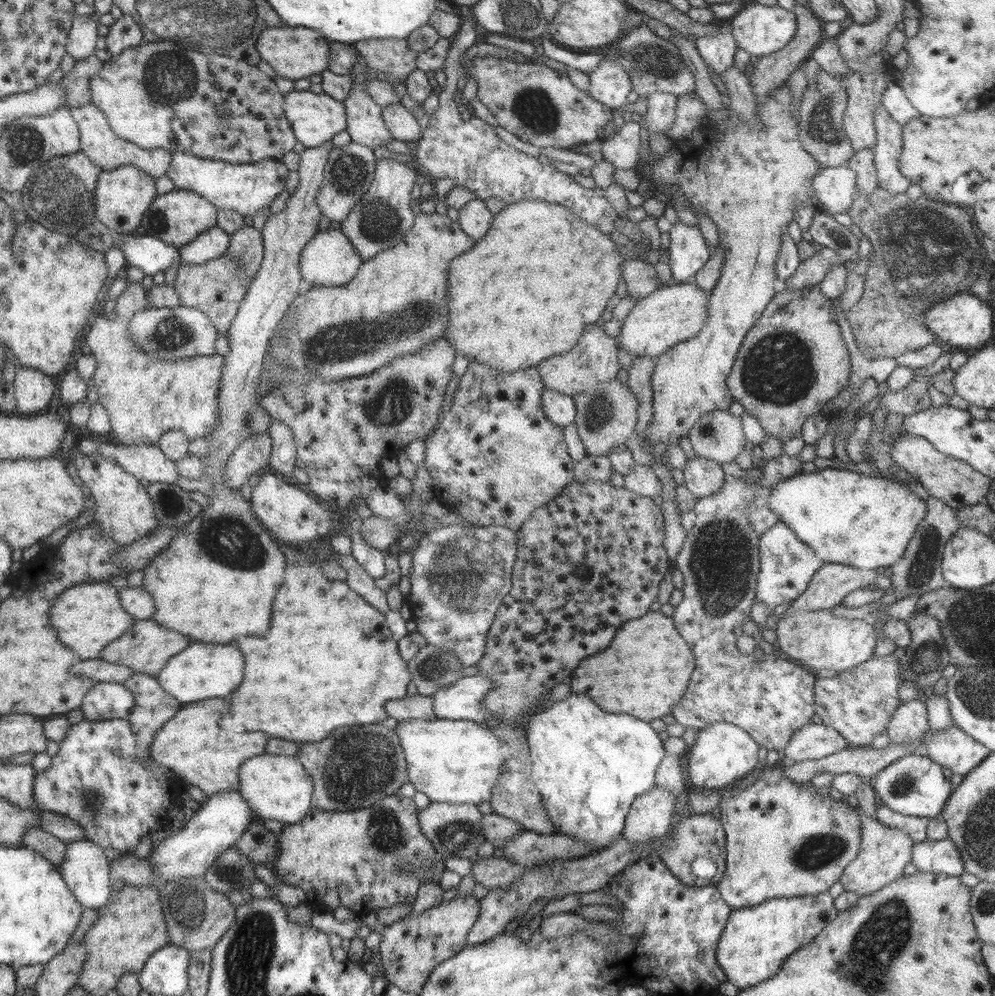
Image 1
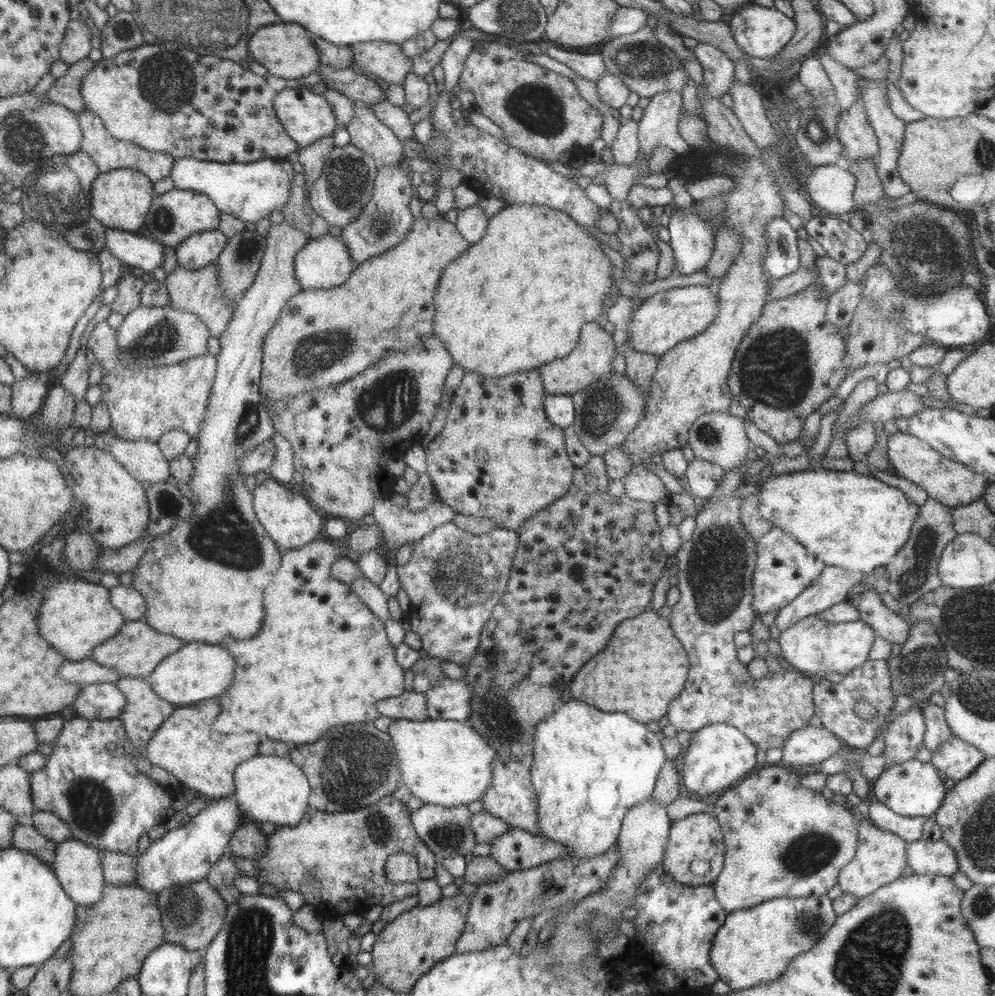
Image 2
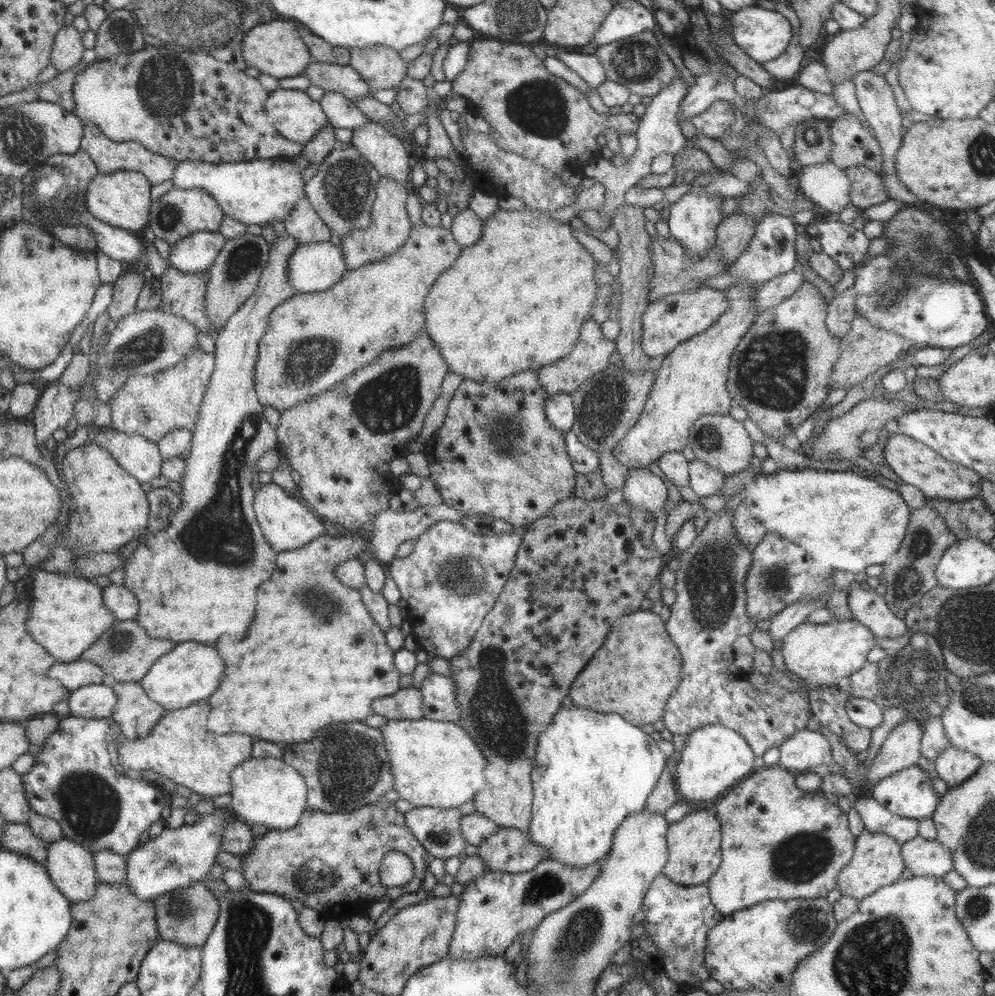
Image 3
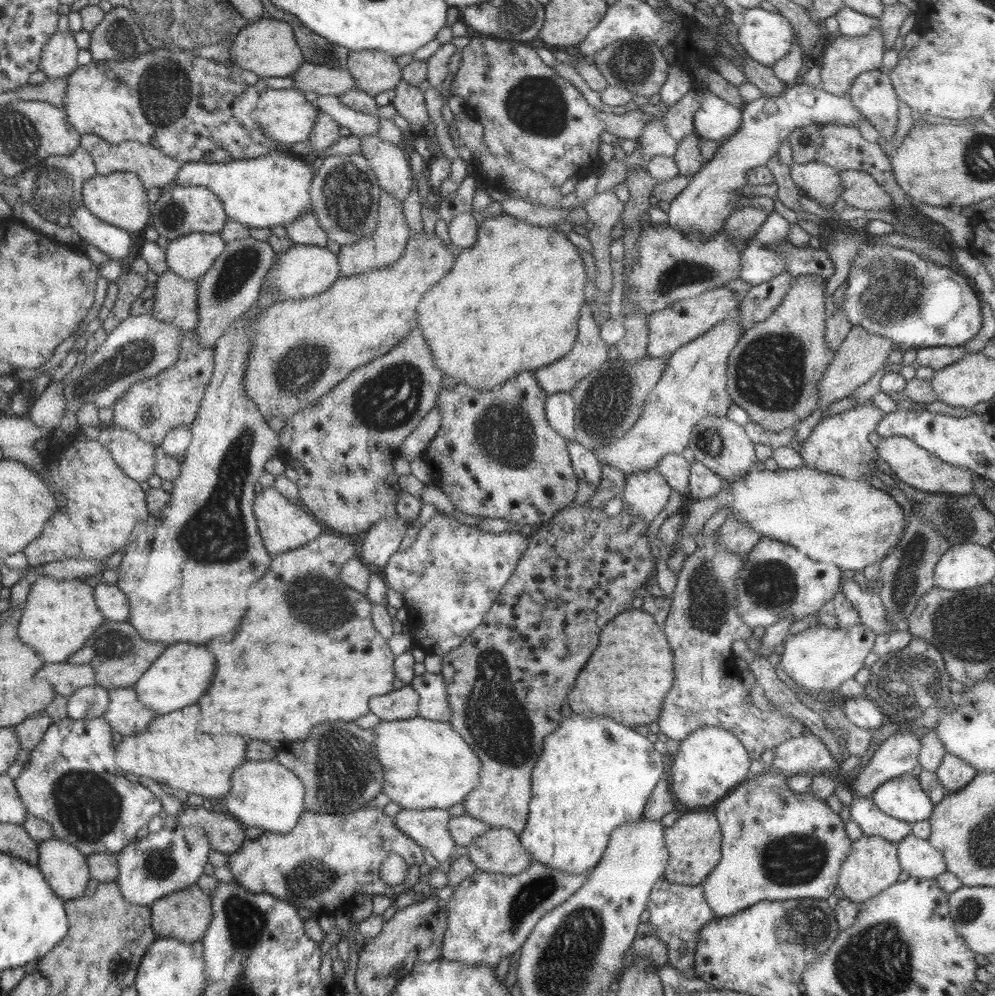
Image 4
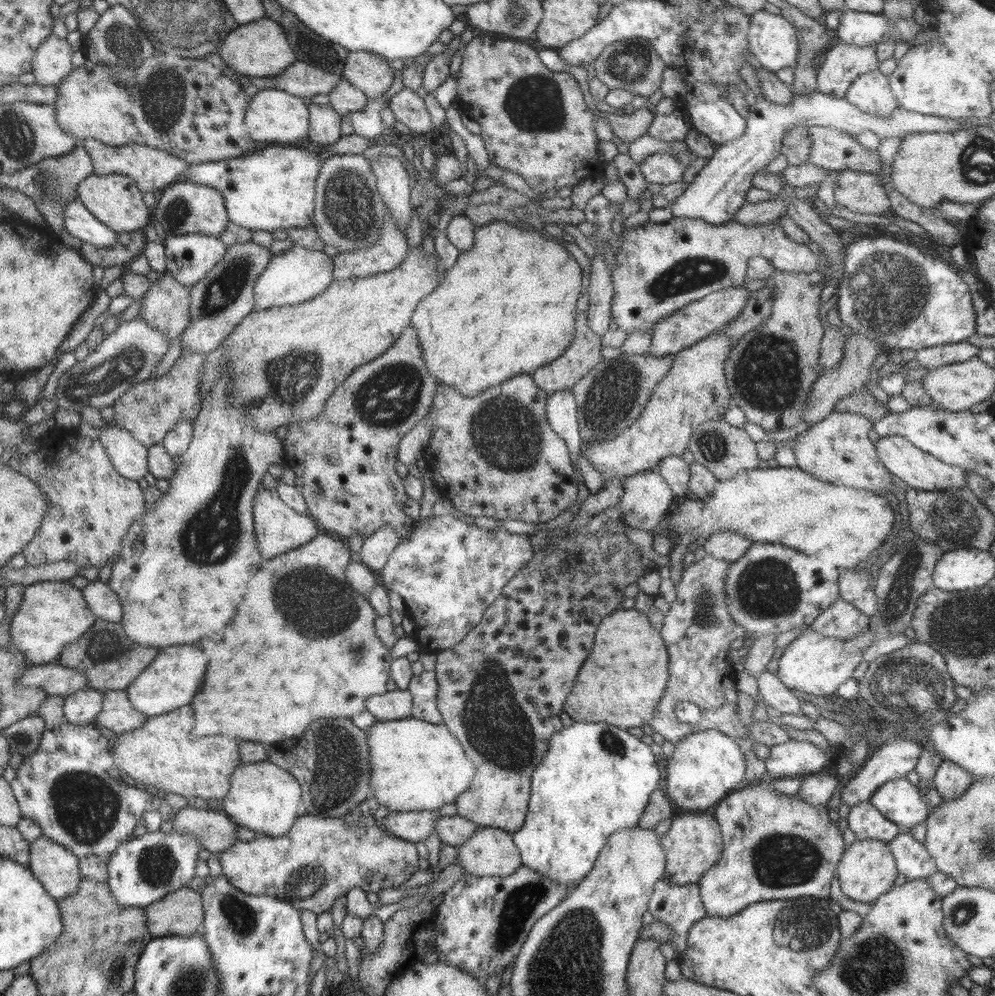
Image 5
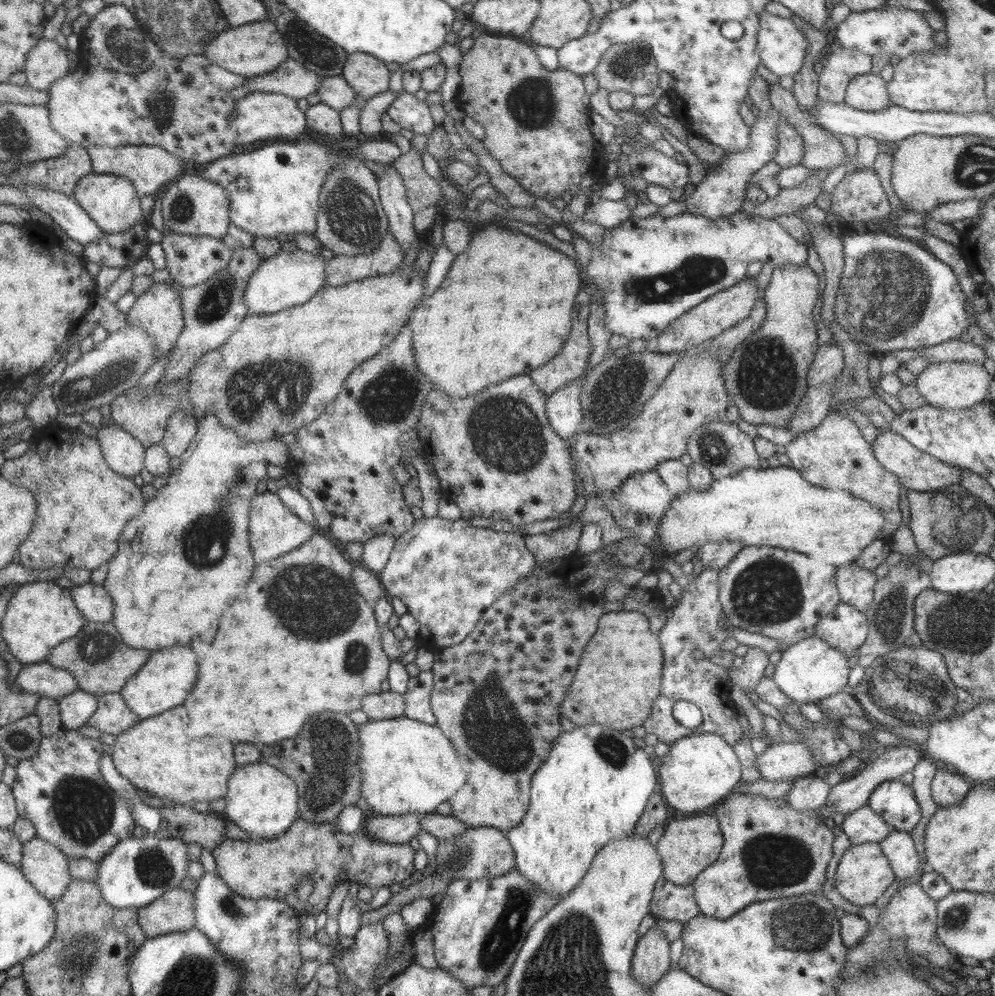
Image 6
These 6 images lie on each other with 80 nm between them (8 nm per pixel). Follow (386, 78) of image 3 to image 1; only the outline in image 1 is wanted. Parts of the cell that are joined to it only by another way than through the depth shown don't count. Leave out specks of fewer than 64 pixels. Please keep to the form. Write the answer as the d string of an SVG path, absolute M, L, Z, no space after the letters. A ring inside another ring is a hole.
M370 39L352 45L367 66L398 80L405 80L418 68L418 52L408 50L407 39Z

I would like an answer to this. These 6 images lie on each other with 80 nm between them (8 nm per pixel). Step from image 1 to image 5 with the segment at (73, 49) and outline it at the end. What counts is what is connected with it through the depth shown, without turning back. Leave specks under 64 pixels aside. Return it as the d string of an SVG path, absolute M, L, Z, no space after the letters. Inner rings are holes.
M48 36L35 52L30 71L40 86L54 86L66 79L73 71L72 48L66 38Z

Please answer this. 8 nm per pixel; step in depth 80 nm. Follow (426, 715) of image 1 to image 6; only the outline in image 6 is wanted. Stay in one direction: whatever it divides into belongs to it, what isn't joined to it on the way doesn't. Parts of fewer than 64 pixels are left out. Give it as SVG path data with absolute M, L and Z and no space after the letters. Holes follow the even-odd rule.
M389 691L364 696L361 709L369 719L391 719L402 717L404 707L404 695Z

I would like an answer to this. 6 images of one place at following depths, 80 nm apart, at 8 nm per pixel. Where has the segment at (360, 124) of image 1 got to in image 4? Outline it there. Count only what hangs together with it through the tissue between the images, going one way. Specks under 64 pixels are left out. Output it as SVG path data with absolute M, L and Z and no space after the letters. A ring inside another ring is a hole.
M378 134L358 138L362 141L360 154L368 159L369 168L376 173L378 187L391 192L400 203L404 203L410 191L417 186L409 154L401 144L396 146L382 141Z

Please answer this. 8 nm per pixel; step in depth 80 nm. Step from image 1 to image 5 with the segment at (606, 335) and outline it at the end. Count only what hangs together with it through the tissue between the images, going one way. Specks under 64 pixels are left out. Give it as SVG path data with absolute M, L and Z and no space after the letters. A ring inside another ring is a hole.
M581 294L578 297L578 304L575 310L575 335L568 348L556 357L556 360L537 368L531 372L531 377L538 388L541 388L546 394L553 394L553 392L571 389L576 382L584 378L592 367L595 367L601 360L602 346L601 337L598 336L588 325L588 311L589 311L589 296Z

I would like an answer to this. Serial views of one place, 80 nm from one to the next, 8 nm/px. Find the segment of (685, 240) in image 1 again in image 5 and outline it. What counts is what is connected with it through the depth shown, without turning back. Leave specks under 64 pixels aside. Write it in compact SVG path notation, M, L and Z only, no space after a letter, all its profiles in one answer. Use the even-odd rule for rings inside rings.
M818 90L812 94L795 94L790 104L784 105L774 104L766 98L762 98L757 100L754 105L749 106L749 112L746 118L747 127L744 135L740 136L740 139L717 146L716 153L712 155L710 160L707 160L704 168L695 176L693 182L688 184L686 191L671 202L672 217L704 220L704 222L708 222L712 226L722 226L722 224L730 223L734 217L734 213L746 203L746 193L751 188L754 175L760 172L760 170L766 169L770 162L781 154L784 132L794 127L822 126L824 128L835 128L855 137L862 134L865 130L870 130L870 132L878 135L881 140L890 138L903 139L908 135L918 134L919 132L952 132L961 128L976 127L970 121L964 121L963 119L918 114L917 112L907 111L900 106L894 109L889 117L874 116L862 112L857 106L850 104L845 98L836 98L828 94L822 94Z

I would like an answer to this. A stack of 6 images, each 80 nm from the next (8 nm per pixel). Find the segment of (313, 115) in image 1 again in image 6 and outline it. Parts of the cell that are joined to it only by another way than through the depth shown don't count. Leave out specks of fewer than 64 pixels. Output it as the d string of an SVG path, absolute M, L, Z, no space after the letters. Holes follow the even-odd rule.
M247 92L240 97L237 107L234 125L238 127L242 146L250 146L250 142L258 140L294 141L309 130L304 112L296 108L296 100L284 93Z

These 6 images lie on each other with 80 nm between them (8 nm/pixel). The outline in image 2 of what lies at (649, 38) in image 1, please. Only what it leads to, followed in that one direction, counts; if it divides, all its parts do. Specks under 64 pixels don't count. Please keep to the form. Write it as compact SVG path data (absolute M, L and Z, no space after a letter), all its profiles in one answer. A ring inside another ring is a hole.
M646 25L632 34L609 39L600 48L603 61L609 72L616 73L619 79L642 98L650 98L664 91L682 91L686 86L687 72L676 53L662 44L653 29Z

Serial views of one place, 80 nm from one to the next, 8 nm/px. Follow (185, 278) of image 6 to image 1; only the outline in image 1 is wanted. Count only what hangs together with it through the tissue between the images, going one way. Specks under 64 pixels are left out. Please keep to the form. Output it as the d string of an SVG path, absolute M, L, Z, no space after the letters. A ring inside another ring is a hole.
M218 225L209 228L191 243L185 244L180 249L180 264L204 264L214 260L227 252L230 247L231 235L224 232Z

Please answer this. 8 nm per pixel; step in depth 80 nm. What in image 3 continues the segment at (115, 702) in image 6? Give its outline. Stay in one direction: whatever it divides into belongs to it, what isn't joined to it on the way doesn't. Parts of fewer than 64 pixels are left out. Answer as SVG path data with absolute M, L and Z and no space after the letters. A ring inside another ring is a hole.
M141 682L112 683L111 688L118 700L110 717L120 725L125 738L136 740L148 736L168 712L161 704L148 698Z

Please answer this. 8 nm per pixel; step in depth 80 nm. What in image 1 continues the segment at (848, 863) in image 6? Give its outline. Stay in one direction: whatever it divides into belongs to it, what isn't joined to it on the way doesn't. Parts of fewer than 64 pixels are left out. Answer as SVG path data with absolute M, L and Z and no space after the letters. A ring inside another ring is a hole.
M859 805L854 806L861 822L861 841L858 854L843 870L840 882L848 892L855 892L860 897L878 892L883 886L904 876L904 868L912 858L914 842L907 832L896 828L888 828L876 819L872 819L862 811Z

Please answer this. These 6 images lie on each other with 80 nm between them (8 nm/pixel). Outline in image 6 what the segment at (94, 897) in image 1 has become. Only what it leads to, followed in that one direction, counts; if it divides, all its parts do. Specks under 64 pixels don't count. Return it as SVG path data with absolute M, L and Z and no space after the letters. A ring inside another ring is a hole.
M34 837L23 843L22 860L18 867L40 895L52 902L64 896L73 881L68 872L70 860L56 845Z

